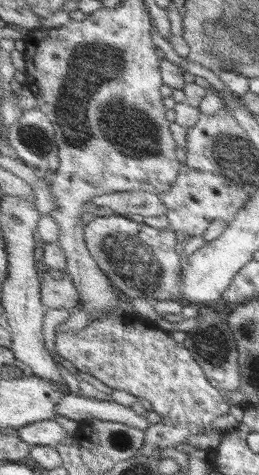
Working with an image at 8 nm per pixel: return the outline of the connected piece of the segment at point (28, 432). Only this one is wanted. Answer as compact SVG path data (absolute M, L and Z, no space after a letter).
M55 420L39 421L20 430L20 435L26 443L33 446L56 447L65 441L76 441L74 435L59 425Z

